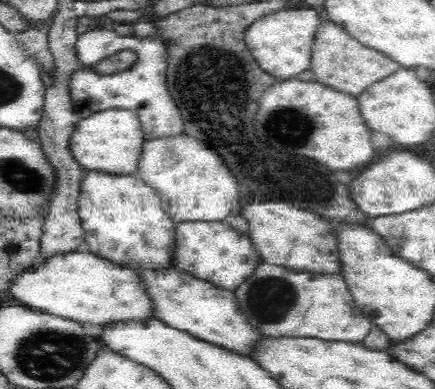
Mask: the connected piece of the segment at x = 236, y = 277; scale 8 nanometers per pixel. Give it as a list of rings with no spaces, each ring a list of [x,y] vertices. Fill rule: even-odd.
[[[184,221],[175,224],[172,265],[182,271],[188,271],[198,279],[208,280],[232,291],[252,273],[252,269],[261,259],[252,248],[250,238],[238,234],[224,222]]]

